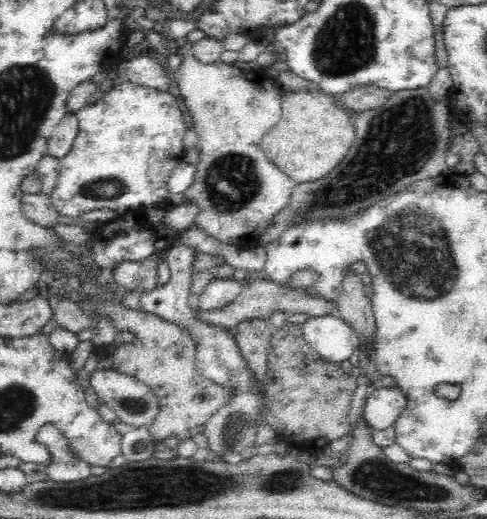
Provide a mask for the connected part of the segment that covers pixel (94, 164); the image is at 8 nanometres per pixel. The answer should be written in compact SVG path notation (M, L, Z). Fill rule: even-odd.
M121 77L108 94L74 114L78 121L78 132L66 156L59 159L57 184L48 194L59 216L79 218L87 212L104 209L116 210L121 216L139 207L157 206L167 196L168 176L172 168L183 160L182 140L186 132L184 115L174 95L132 84Z

